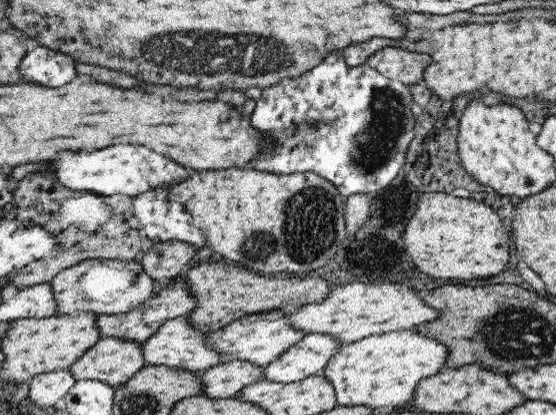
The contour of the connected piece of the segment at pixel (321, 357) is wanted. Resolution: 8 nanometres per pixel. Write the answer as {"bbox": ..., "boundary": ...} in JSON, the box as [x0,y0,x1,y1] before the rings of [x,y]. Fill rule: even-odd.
{"bbox":[262,334,340,383],"boundary":[[[305,334],[304,338],[288,346],[278,358],[262,367],[262,376],[270,382],[289,383],[318,375],[340,344],[330,335]]]}

